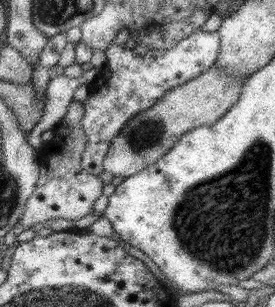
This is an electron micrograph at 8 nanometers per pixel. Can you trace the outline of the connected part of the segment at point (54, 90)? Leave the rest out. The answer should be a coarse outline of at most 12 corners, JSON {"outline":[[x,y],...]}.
{"outline":[[91,74],[74,79],[53,75],[46,85],[45,106],[28,145],[42,147],[41,134],[52,131],[72,102],[74,90]]}

